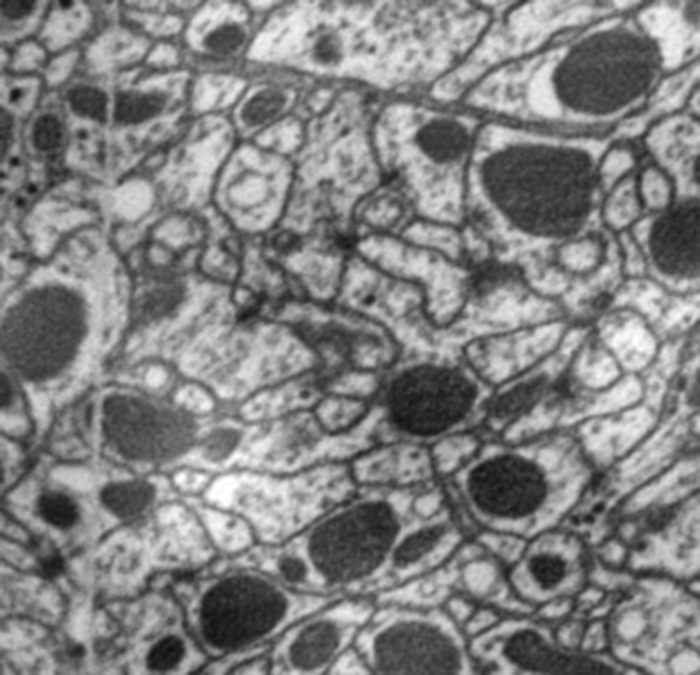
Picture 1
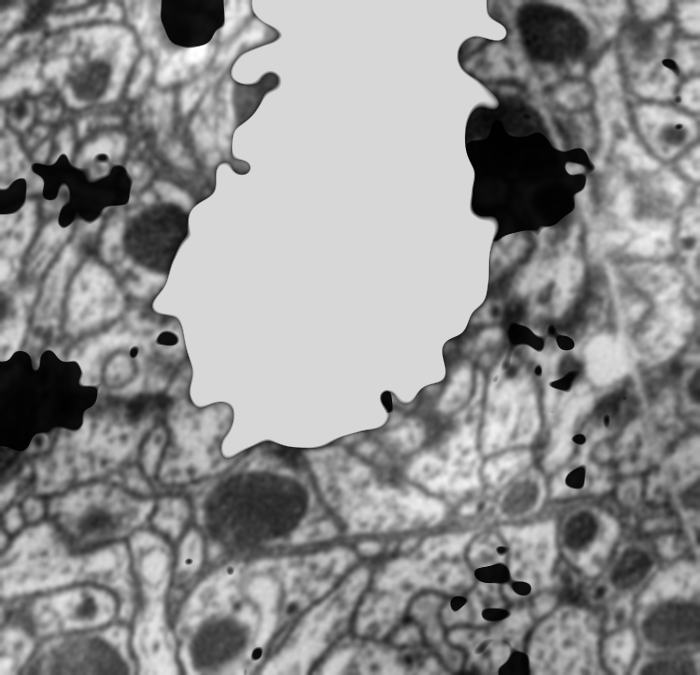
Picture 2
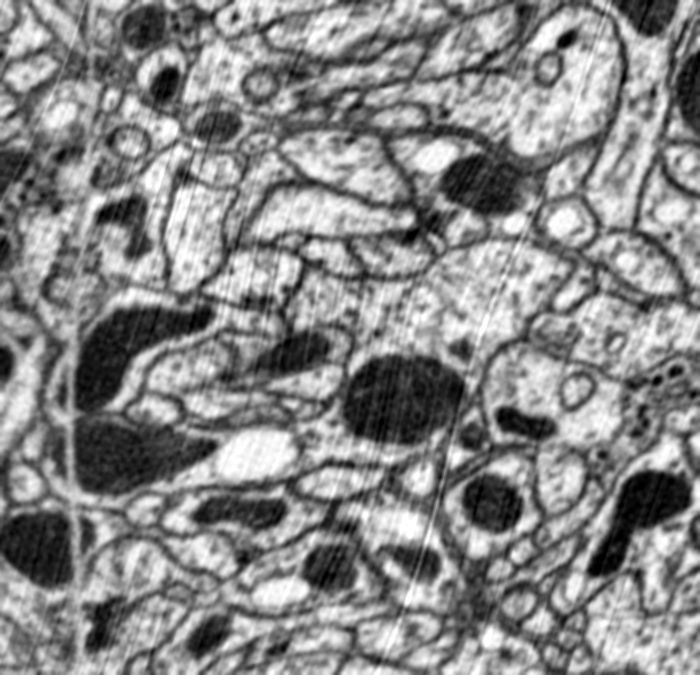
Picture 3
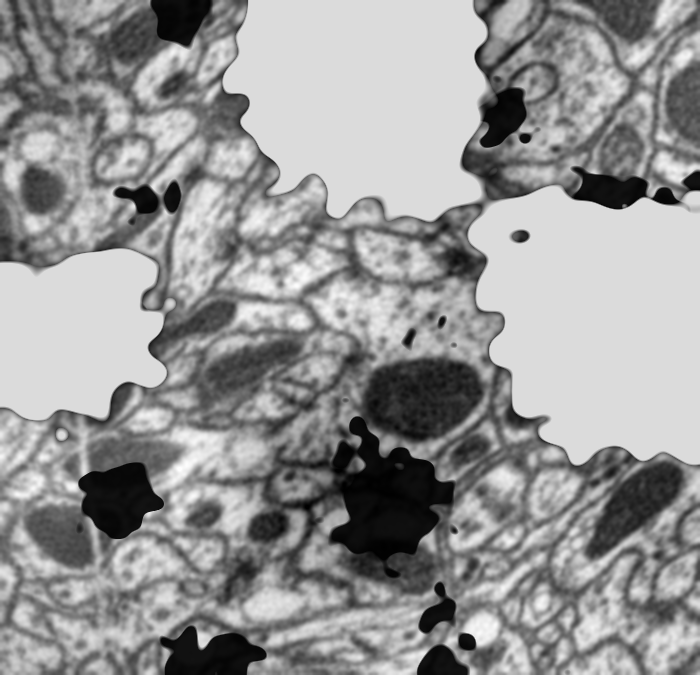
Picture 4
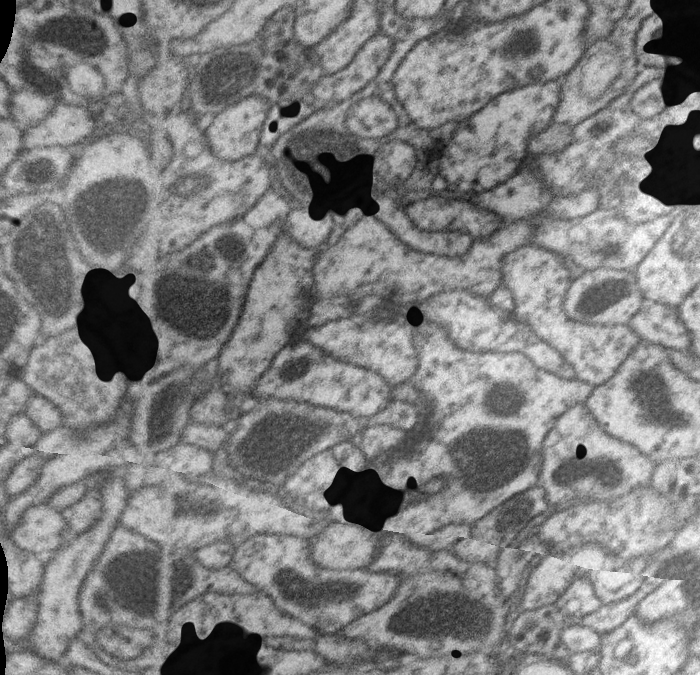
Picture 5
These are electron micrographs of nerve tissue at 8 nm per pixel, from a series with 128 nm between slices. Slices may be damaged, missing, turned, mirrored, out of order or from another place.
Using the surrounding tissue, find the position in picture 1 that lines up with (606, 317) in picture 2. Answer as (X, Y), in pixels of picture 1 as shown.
(119, 244)

